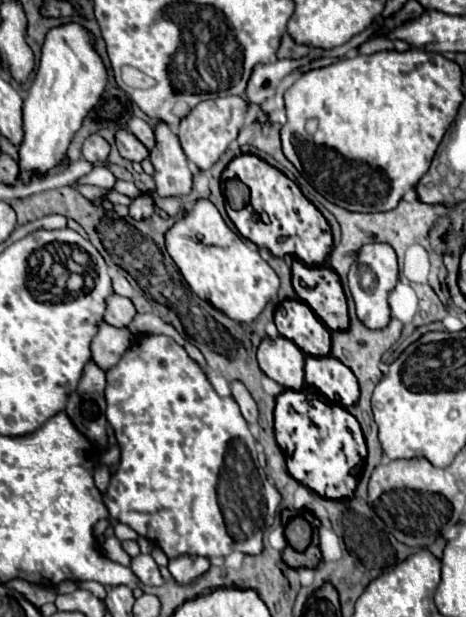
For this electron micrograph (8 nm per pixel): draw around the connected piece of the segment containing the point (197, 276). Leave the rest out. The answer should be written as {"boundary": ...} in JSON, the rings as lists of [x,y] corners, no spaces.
{"boundary":[[[198,199],[194,203],[194,207],[166,231],[164,237],[166,237],[166,251],[172,257],[172,261],[178,265],[178,269],[180,269],[182,277],[186,279],[186,283],[190,285],[190,289],[200,299],[210,301],[218,311],[222,311],[230,319],[240,321],[240,323],[252,323],[262,313],[266,303],[276,297],[276,291],[280,285],[278,275],[270,273],[270,271],[266,275],[266,263],[258,255],[258,247],[254,243],[244,241],[240,235],[236,235],[224,223],[222,215],[218,213],[218,209],[208,199]]]}

